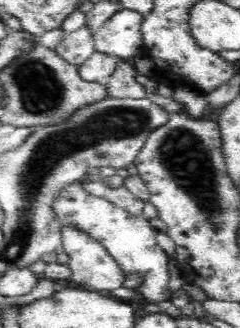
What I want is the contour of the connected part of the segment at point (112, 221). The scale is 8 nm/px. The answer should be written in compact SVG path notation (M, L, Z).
M78 180L73 181L56 196L52 207L58 216L60 226L74 224L90 238L100 241L121 266L126 276L140 273L143 277L143 285L139 287L138 292L148 303L161 305L164 301L170 301L172 290L168 286L171 280L168 269L169 259L167 253L158 245L156 239L158 231L149 219L141 215L131 215L127 210L117 207L103 197L89 193Z

